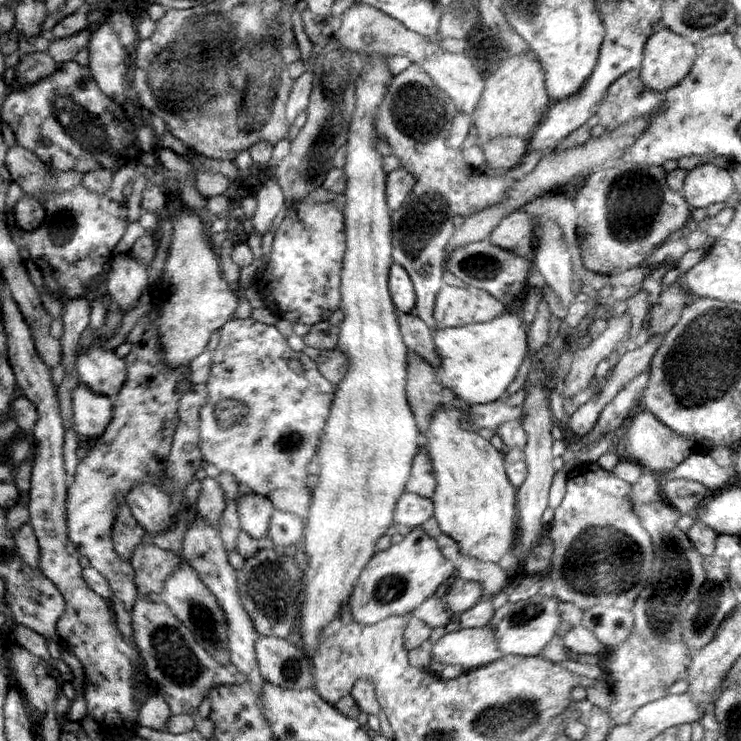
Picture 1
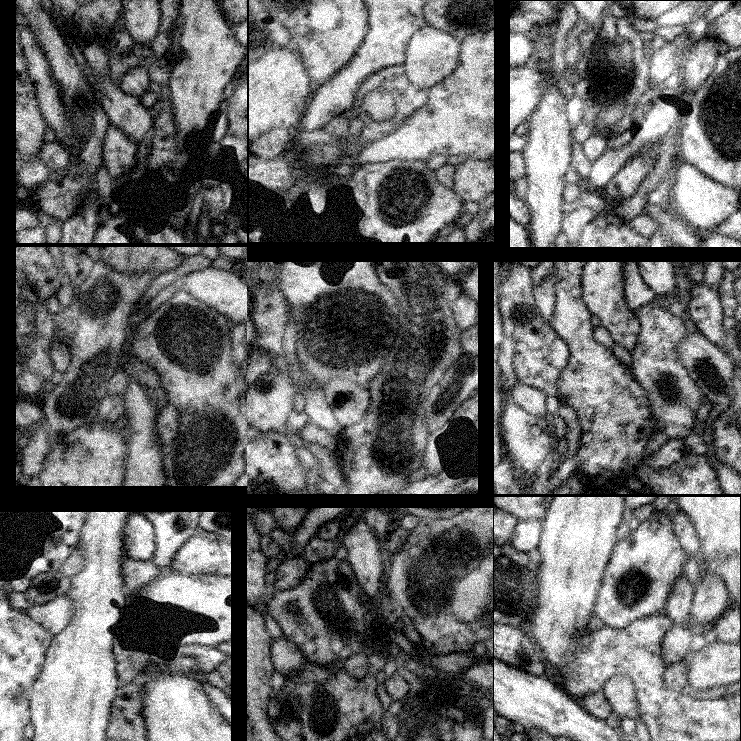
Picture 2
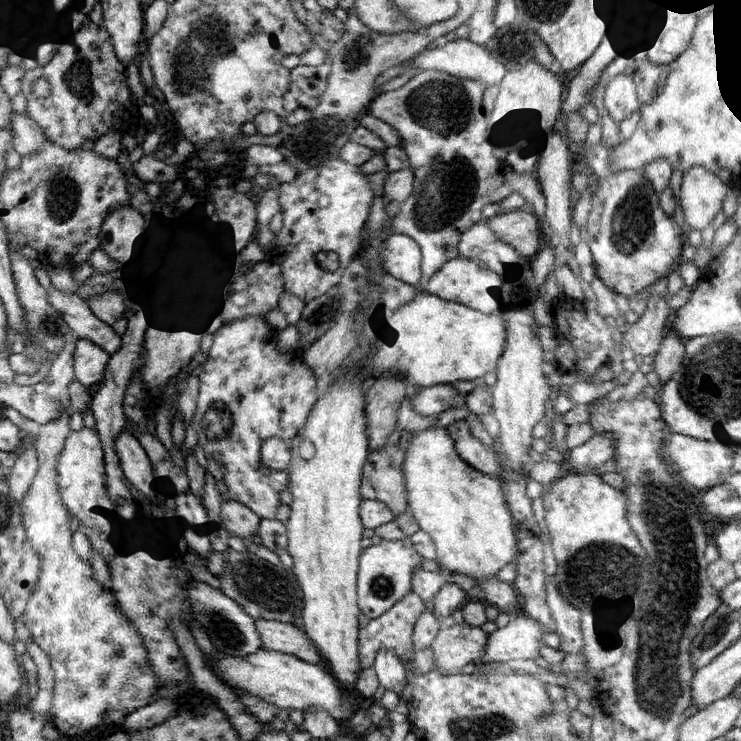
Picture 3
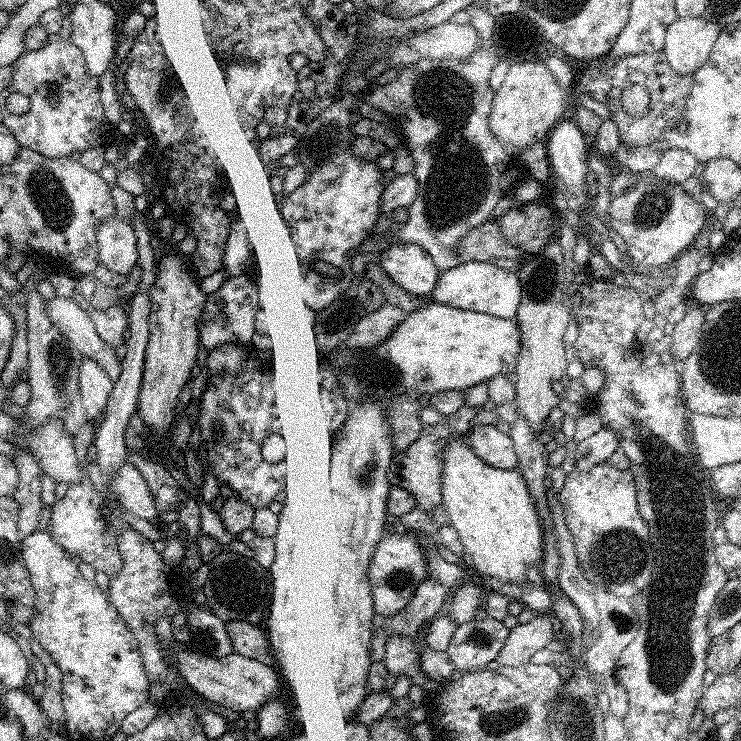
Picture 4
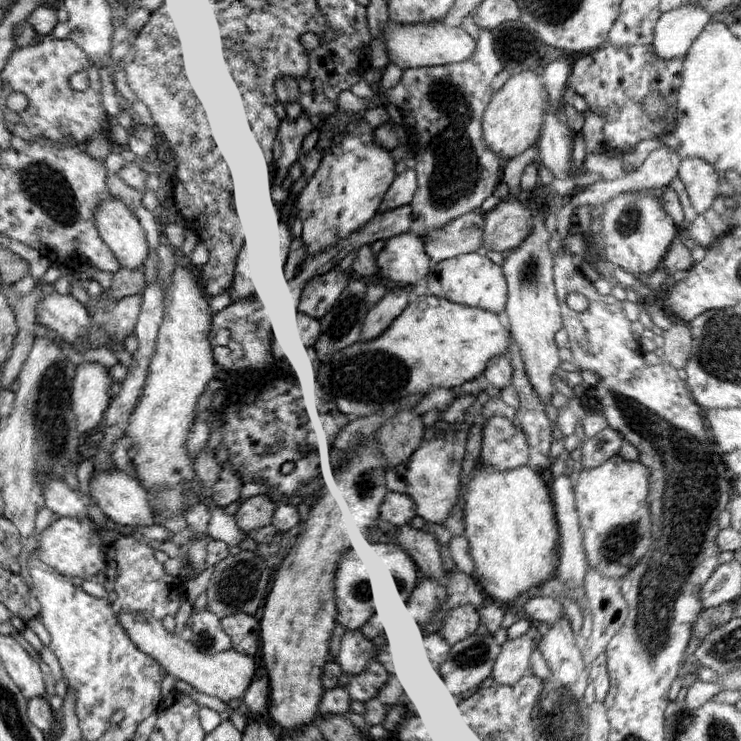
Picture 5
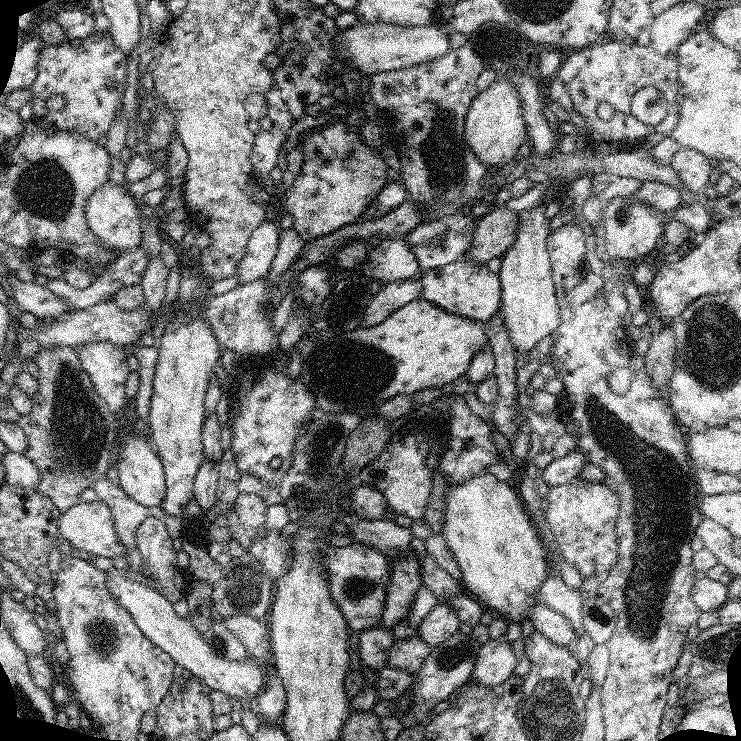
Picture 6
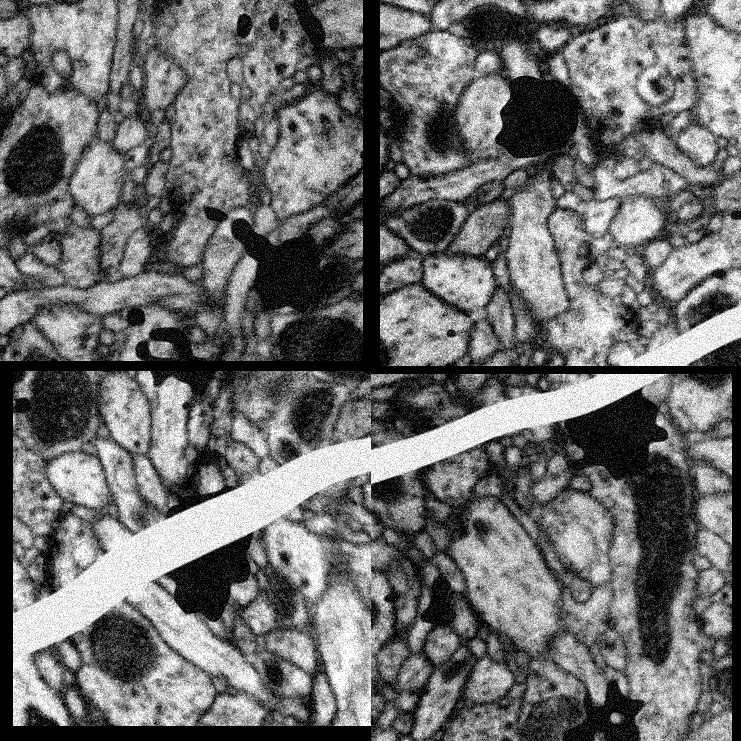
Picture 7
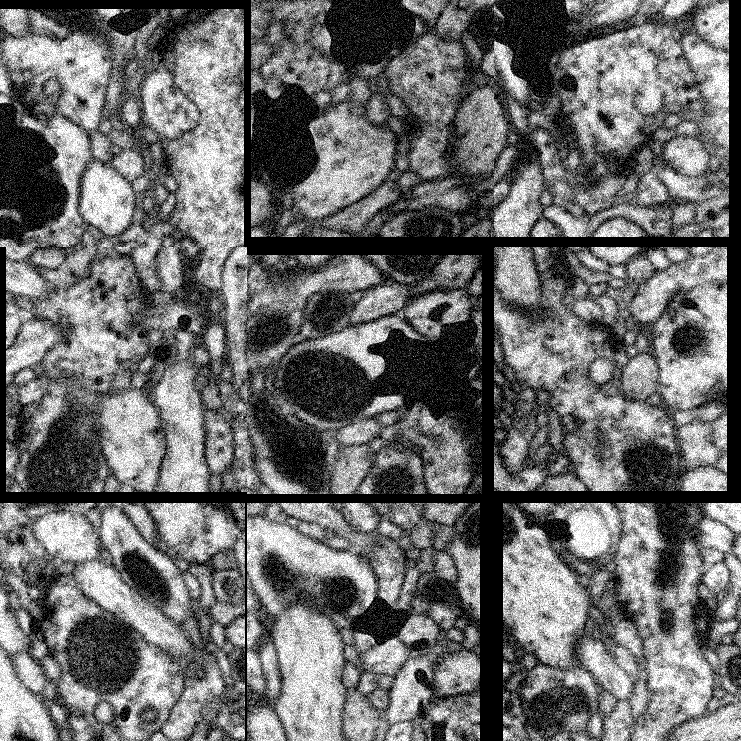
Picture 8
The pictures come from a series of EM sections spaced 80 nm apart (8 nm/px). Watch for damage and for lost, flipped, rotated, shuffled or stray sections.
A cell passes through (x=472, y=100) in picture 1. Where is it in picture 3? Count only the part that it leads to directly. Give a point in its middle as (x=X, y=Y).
(x=462, y=60)

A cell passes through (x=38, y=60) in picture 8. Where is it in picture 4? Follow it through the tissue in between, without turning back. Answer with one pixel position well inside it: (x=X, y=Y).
(x=66, y=115)

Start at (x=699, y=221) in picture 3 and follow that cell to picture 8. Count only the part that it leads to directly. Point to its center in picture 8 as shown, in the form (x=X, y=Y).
(x=686, y=156)

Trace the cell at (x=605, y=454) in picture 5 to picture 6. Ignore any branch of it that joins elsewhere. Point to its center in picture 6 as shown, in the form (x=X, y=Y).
(x=562, y=471)

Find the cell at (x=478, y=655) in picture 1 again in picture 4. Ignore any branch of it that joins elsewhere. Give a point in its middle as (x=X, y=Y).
(x=476, y=645)

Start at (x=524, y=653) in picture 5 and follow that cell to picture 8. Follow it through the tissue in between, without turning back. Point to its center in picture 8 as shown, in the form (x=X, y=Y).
(x=456, y=674)

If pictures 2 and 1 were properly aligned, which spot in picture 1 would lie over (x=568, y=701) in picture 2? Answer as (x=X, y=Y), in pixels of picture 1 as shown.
(x=326, y=707)

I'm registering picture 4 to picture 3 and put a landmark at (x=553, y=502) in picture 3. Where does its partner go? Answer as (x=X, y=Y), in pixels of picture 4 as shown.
(x=569, y=492)

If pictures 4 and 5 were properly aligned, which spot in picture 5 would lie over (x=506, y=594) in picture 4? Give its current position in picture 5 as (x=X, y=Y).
(x=505, y=604)

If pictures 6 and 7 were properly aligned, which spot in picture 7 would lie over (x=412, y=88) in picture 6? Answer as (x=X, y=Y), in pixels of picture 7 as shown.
(x=406, y=70)

